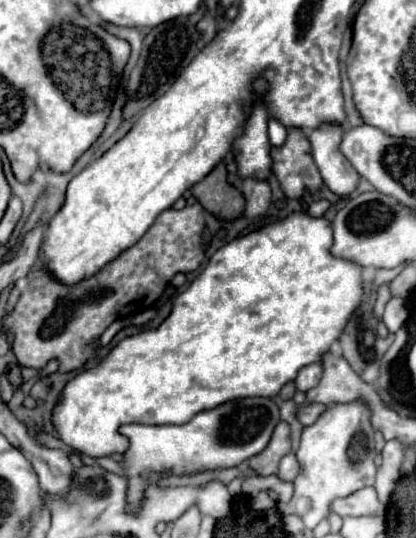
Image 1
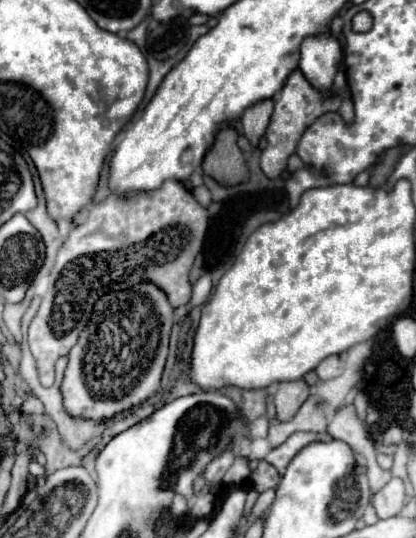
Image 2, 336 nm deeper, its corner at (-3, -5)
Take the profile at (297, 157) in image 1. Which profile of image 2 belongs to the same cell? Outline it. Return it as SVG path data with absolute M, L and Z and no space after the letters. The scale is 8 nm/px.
M297 69L285 83L285 87L279 91L279 95L275 97L275 111L271 115L269 127L267 127L267 147L261 153L261 169L269 179L279 179L283 175L283 171L287 169L287 159L297 151L297 143L303 137L303 133L307 131L307 127L311 127L321 115L329 113L329 111L337 111L341 103L341 95L325 99L319 91L315 91L307 79L303 77L303 73Z

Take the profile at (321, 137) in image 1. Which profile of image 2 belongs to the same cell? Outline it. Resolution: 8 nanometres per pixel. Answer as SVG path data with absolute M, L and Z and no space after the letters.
M333 35L307 37L301 43L301 61L299 69L305 79L315 87L323 97L331 97L335 93L333 77L337 73L341 61L341 47Z

